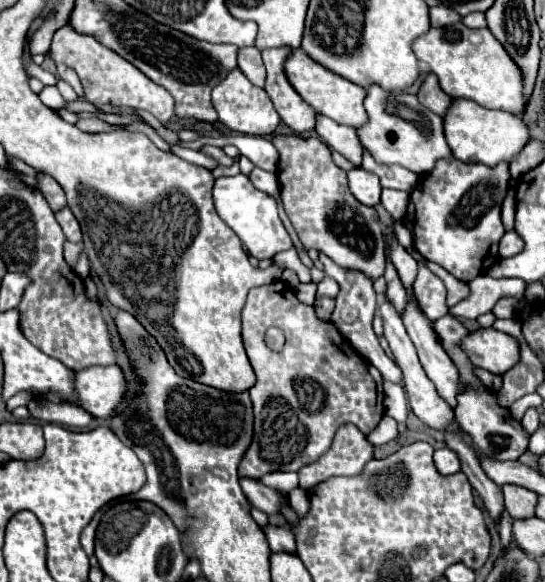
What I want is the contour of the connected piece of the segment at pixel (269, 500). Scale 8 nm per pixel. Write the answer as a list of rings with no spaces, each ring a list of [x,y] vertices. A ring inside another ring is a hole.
[[[274,281],[272,285],[254,287],[248,293],[248,301],[242,309],[242,339],[246,347],[246,355],[252,363],[256,373],[256,385],[250,389],[250,399],[254,407],[254,439],[242,457],[238,467],[240,487],[250,501],[250,505],[262,509],[264,513],[280,511],[282,497],[278,491],[272,491],[258,479],[272,471],[298,471],[304,465],[314,463],[322,453],[328,451],[336,429],[344,423],[356,425],[364,435],[368,435],[384,417],[384,389],[382,389],[382,375],[374,369],[364,357],[360,357],[354,347],[340,335],[334,323],[320,321],[314,313],[314,307],[302,305],[292,289],[288,289],[282,281]],[[268,327],[280,327],[286,335],[286,347],[276,353],[270,351],[264,343],[264,333]]]

